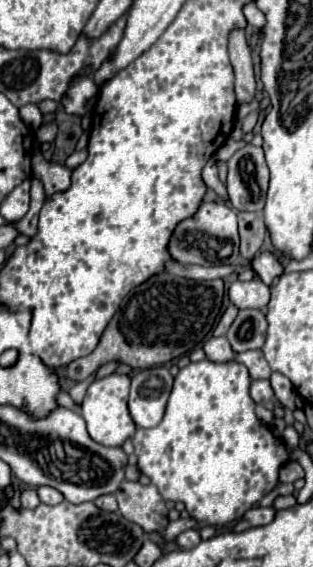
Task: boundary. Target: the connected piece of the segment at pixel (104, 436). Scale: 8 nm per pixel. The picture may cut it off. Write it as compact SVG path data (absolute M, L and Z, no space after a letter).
M112 373L102 379L94 379L90 387L86 389L86 397L82 401L82 417L88 425L90 437L106 447L120 447L128 437L134 435L136 425L128 413L128 389L130 389L130 377Z

